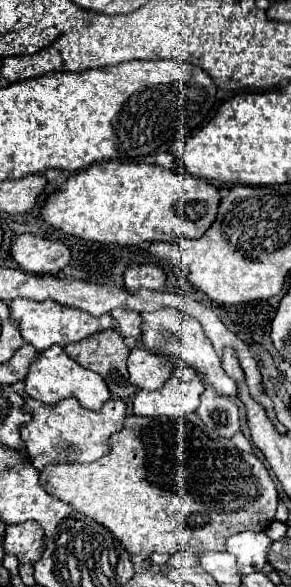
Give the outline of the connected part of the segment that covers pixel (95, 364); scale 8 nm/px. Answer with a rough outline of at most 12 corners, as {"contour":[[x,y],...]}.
{"contour":[[118,331],[98,333],[64,351],[102,375],[112,395],[126,399],[130,349]]}

